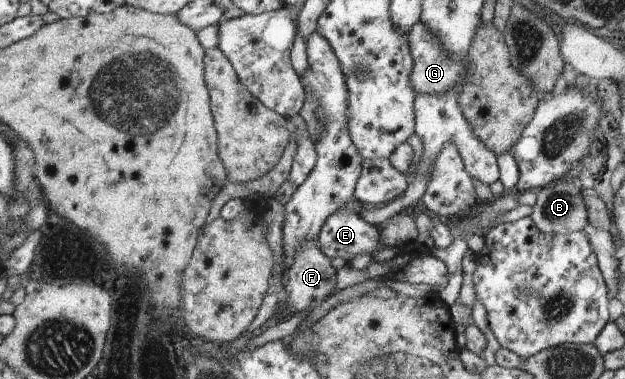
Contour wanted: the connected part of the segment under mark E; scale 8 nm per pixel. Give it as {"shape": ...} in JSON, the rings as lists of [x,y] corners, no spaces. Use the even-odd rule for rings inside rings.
{"shape":[[[343,208],[330,216],[317,241],[330,259],[341,256],[347,262],[360,254],[372,255],[377,249],[383,248],[381,228],[368,224],[368,221],[354,210]]]}

